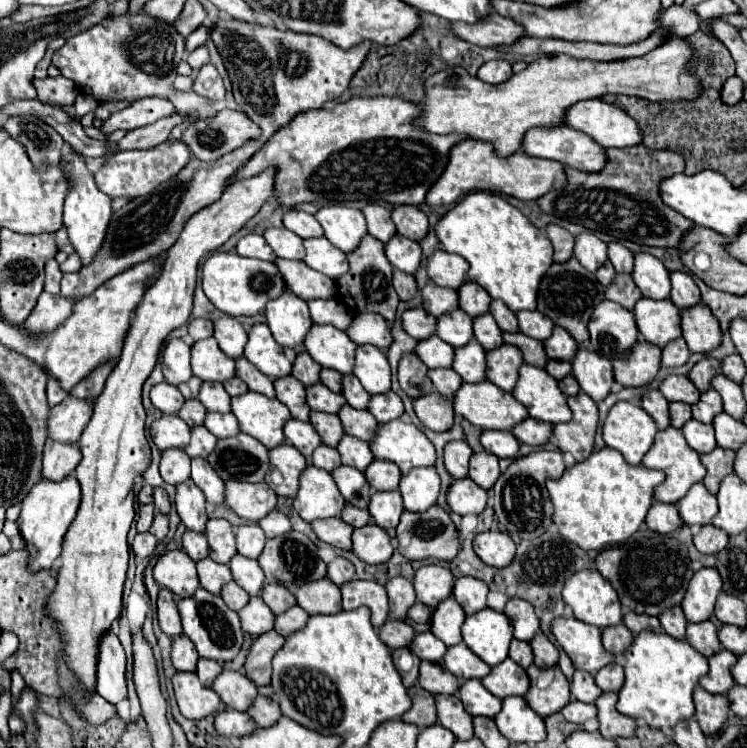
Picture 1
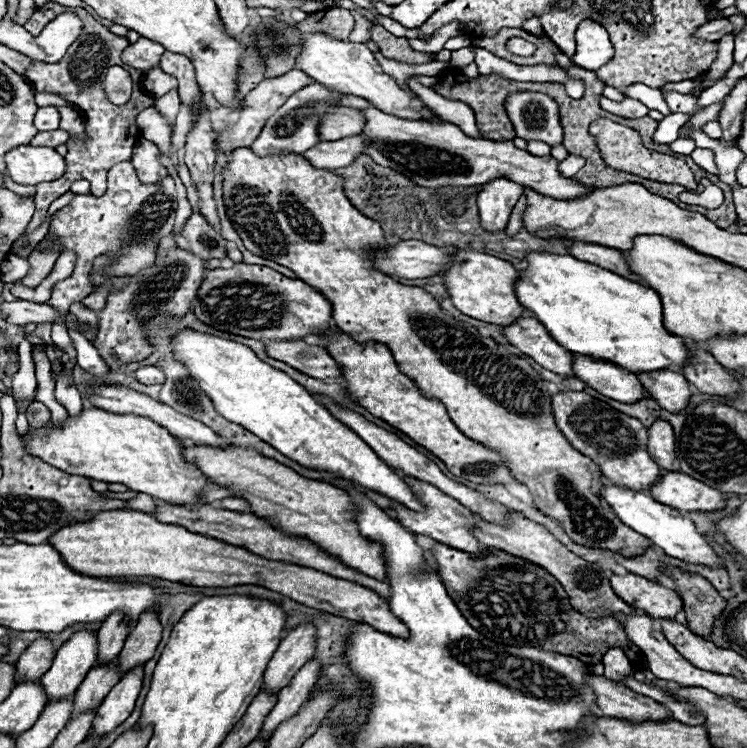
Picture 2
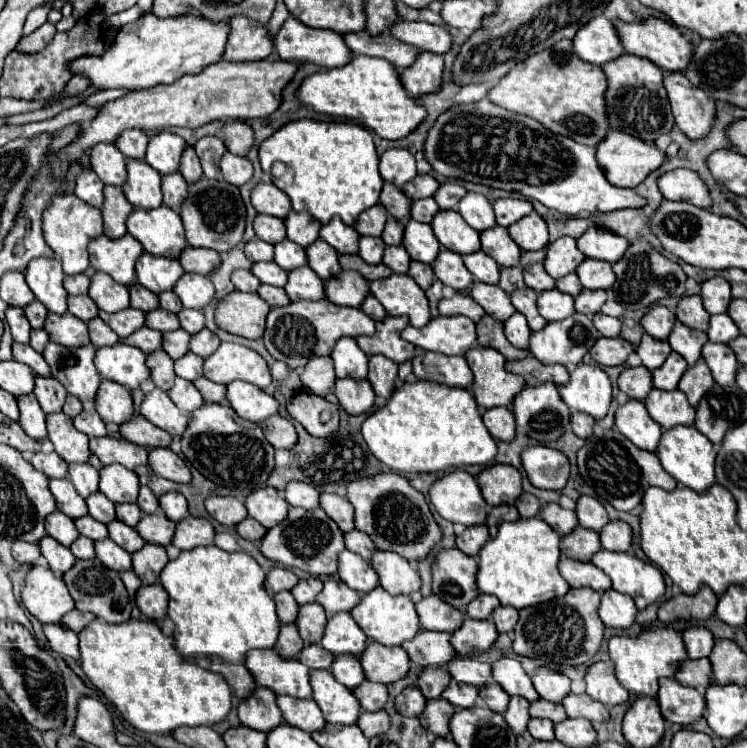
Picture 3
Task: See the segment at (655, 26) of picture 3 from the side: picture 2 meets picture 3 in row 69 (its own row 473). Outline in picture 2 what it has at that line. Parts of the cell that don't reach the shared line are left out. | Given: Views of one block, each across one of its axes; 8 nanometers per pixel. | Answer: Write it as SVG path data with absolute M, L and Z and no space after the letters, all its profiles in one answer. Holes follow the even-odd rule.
M666 470L660 474L658 482L650 486L650 494L658 502L666 502L678 510L696 512L696 510L722 510L726 506L722 492L706 486L700 480L684 472Z

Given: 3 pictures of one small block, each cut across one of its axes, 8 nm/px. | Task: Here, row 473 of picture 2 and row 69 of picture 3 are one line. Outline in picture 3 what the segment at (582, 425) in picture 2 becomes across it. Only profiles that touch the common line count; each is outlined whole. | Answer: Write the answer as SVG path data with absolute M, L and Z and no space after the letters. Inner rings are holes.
M620 54L618 58L602 64L602 70L608 80L604 100L606 100L608 126L612 130L622 130L646 142L652 142L658 136L668 134L672 130L674 118L662 84L662 70L654 66L654 62L638 58L634 54Z

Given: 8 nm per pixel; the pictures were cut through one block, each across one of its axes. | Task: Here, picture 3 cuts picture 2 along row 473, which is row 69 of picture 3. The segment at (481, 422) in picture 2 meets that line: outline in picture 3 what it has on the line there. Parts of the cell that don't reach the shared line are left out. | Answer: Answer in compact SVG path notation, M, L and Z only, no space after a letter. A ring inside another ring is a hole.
M560 40L552 48L542 50L526 58L526 62L518 62L494 88L488 90L486 98L510 112L518 112L530 118L536 118L544 128L552 130L554 134L570 136L580 144L596 146L608 132L606 126L606 110L602 106L602 94L606 90L606 76L600 66L580 60L572 50L572 40Z

